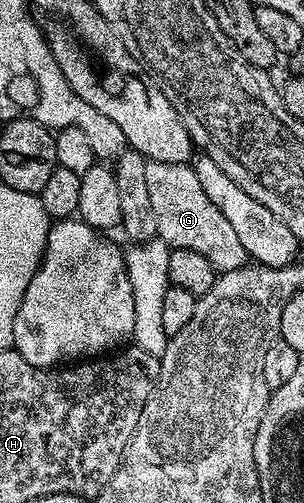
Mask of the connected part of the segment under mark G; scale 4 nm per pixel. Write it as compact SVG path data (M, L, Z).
M147 160L146 166L145 184L152 198L153 213L156 214L157 239L163 240L171 248L196 250L196 254L204 254L218 274L246 267L248 257L240 237L236 230L232 230L228 218L216 210L208 194L204 194L193 167L189 163L173 164L155 160Z

